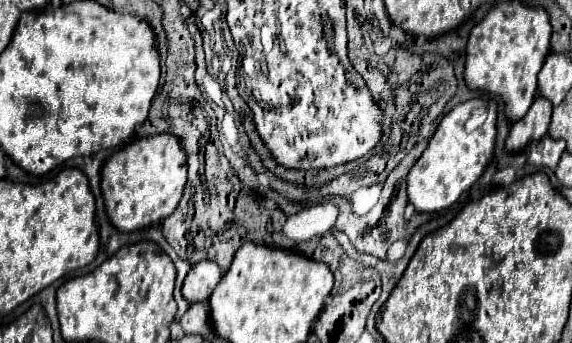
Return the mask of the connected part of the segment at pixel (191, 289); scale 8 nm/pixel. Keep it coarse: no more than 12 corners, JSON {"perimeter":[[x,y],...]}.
{"perimeter":[[202,260],[190,268],[182,296],[206,302],[222,278],[220,266]]}

